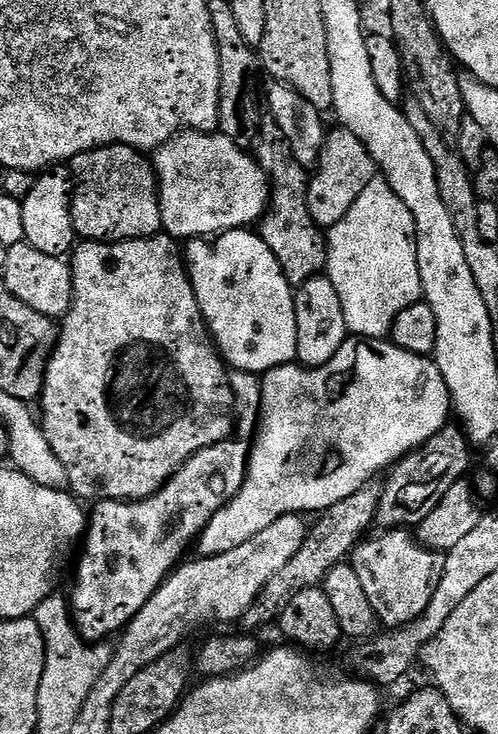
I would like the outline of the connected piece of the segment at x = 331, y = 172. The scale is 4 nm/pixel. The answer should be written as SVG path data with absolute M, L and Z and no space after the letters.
M336 126L324 137L324 145L320 151L320 163L316 165L308 181L308 205L310 218L319 228L330 229L350 214L350 206L358 202L362 190L370 186L370 182L378 174L376 163L370 158L370 150L358 142L350 130Z

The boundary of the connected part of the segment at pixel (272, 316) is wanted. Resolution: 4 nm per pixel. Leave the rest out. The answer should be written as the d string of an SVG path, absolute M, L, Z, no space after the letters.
M237 230L221 232L211 242L204 238L187 241L186 267L212 339L220 355L233 369L263 374L297 359L298 326L294 288L282 274L278 258L274 258L270 246L266 246L259 234L252 230Z

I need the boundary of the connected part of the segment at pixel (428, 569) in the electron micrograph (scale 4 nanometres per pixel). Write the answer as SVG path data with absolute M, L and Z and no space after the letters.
M389 528L379 534L381 536L373 535L371 538L361 540L352 551L350 563L354 574L358 574L359 580L362 581L362 590L366 590L366 598L370 598L370 606L374 610L377 621L385 629L395 630L404 624L414 622L424 613L426 606L430 606L430 598L434 598L434 590L438 590L438 582L442 579L444 553L425 548L406 528Z

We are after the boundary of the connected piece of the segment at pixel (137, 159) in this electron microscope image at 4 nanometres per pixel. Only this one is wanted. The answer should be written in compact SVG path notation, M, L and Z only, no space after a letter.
M107 144L105 148L95 148L78 154L70 162L72 170L72 221L77 237L84 240L146 240L157 235L162 228L160 213L160 185L151 159L141 149L125 144Z

